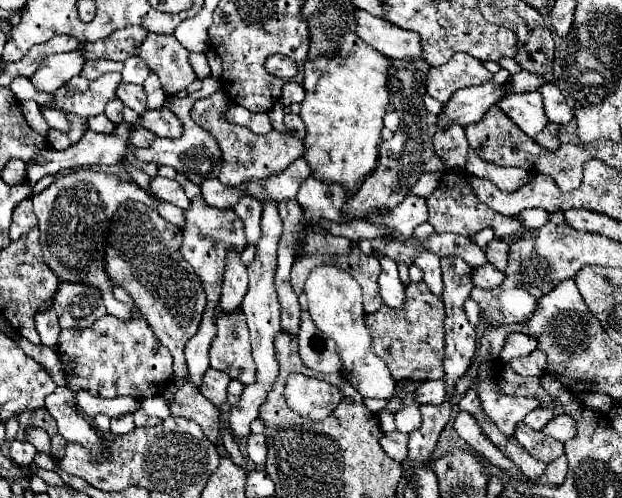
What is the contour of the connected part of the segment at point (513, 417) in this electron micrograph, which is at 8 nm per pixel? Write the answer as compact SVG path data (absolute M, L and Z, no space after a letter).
M489 357L489 361L479 365L477 373L477 395L485 415L499 427L499 431L507 437L513 435L519 421L525 415L541 405L535 397L511 397L501 393L497 387L497 377L501 373L501 365L495 365L499 359Z

